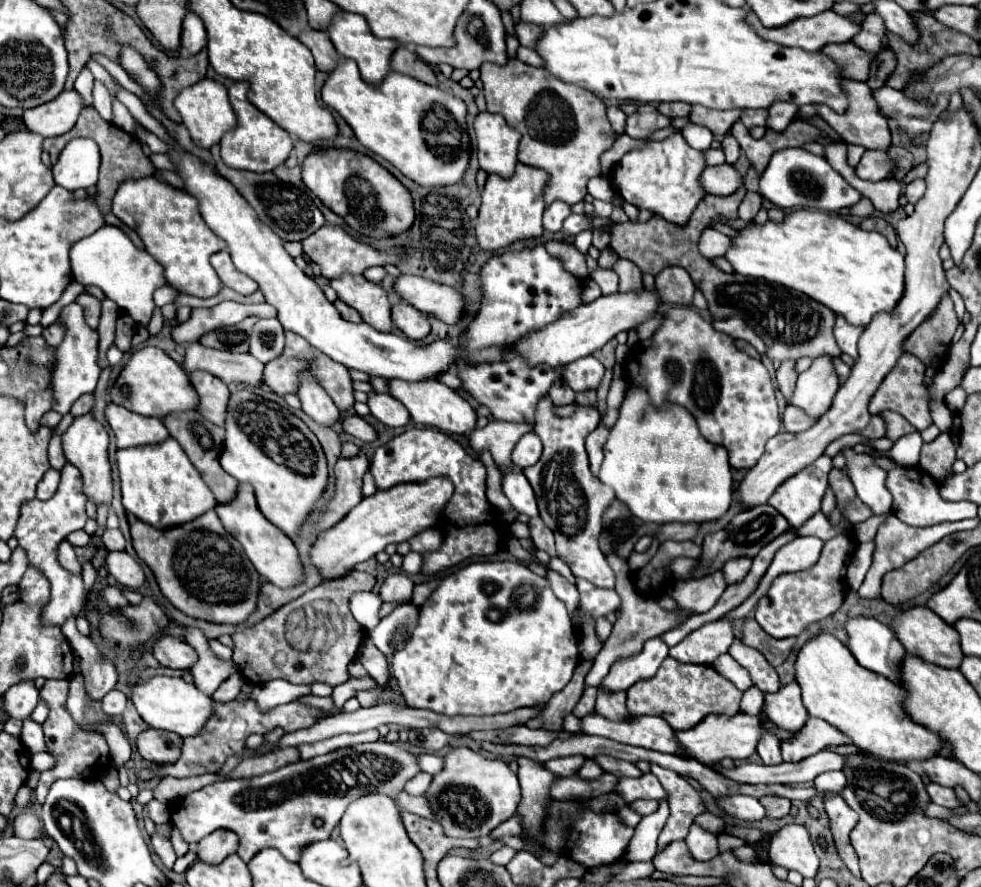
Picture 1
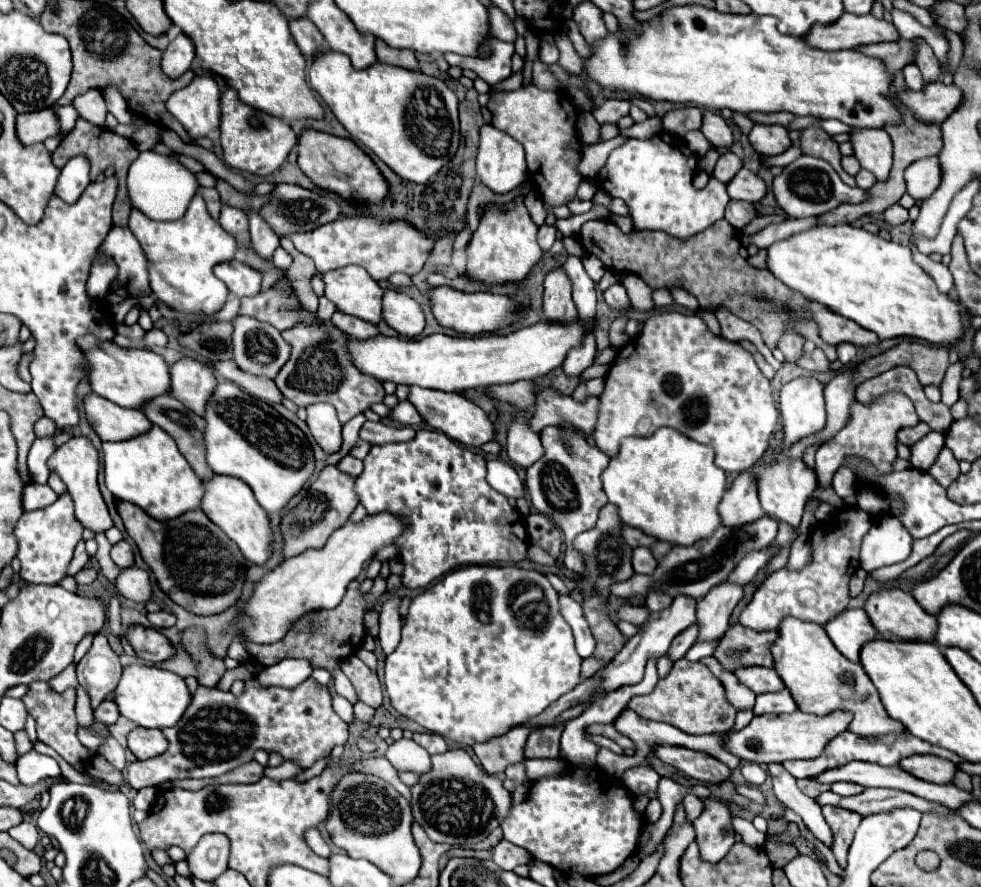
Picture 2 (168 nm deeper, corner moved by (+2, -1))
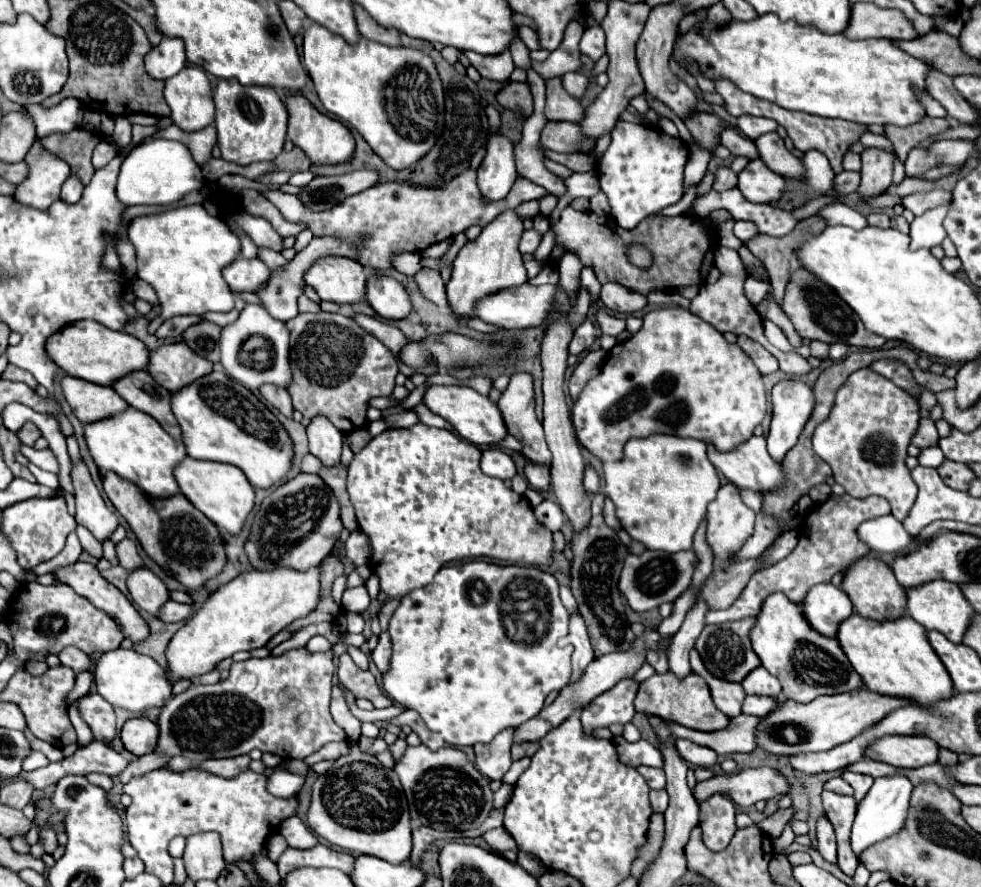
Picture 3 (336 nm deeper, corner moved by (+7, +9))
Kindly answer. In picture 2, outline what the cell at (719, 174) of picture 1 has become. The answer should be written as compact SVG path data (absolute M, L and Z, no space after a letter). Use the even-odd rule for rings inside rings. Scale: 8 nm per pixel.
M742 167L734 175L734 179L726 183L726 191L728 191L730 199L758 203L764 197L764 193L766 193L766 185L764 185L764 181L756 173L752 173L752 171Z

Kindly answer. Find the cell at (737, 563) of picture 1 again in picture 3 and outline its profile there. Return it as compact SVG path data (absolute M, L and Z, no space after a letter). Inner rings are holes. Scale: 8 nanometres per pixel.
M699 601L695 607L689 609L685 623L677 631L677 635L671 639L671 645L667 649L667 659L669 659L669 671L675 673L679 679L687 677L691 671L689 667L689 649L695 645L701 629L705 627L705 613L707 613L705 601Z

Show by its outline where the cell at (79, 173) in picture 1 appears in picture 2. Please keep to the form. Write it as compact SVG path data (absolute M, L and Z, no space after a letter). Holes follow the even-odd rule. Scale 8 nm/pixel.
M76 155L60 171L60 179L56 181L56 195L66 203L74 203L88 185L90 185L90 161L84 155Z

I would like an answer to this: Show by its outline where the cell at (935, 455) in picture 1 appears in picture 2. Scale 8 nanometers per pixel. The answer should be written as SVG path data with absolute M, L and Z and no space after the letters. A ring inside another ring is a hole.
M942 447L942 451L938 453L936 461L932 463L932 467L928 469L928 473L942 485L948 487L958 475L960 475L960 467L958 461L954 459L952 451L948 447Z

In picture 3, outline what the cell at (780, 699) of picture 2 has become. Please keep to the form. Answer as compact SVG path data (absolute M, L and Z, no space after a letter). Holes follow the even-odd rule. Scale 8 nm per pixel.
M753 695L753 697L745 697L743 707L741 707L741 713L763 717L763 715L767 715L775 705L777 705L777 699L773 699L773 697L757 697L757 695Z

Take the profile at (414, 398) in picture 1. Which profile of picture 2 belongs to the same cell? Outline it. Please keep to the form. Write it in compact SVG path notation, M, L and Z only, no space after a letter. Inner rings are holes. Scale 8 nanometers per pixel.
M410 387L408 401L416 407L416 411L424 419L424 423L428 423L430 427L446 433L450 439L454 439L458 443L464 443L468 447L470 445L480 447L480 445L494 439L494 425L488 421L488 415L478 405L474 405L466 397L462 397L460 393L428 391L428 389L422 389L422 387Z

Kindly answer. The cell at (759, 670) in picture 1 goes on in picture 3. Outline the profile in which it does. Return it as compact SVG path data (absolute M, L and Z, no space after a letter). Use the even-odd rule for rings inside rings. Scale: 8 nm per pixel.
M757 667L753 673L749 673L741 685L743 685L745 695L765 695L765 697L781 695L779 681L771 673L767 673L767 669L763 667Z

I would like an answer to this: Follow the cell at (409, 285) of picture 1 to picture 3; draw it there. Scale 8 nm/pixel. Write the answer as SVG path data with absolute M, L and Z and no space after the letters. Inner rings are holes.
M519 285L515 289L505 289L501 293L489 295L479 301L477 305L477 317L481 321L487 321L491 325L503 327L503 329L529 329L529 327L539 327L545 323L549 317L553 305L555 305L555 293L557 285Z

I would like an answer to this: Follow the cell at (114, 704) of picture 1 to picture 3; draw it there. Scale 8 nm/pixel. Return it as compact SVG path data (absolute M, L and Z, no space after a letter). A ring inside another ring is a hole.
M89 693L81 697L77 709L81 719L93 731L95 741L111 743L115 739L115 711L99 693Z

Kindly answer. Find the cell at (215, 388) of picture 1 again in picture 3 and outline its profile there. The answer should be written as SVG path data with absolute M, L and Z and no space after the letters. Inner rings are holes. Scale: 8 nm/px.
M161 345L149 353L149 375L167 391L177 391L213 371L213 363L195 355L187 345Z

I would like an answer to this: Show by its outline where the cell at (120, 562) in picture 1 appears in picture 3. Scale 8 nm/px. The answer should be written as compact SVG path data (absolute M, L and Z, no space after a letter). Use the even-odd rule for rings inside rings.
M149 569L131 571L127 579L127 587L133 597L133 603L137 603L141 609L145 609L153 617L159 617L161 607L167 603L171 595L167 585Z

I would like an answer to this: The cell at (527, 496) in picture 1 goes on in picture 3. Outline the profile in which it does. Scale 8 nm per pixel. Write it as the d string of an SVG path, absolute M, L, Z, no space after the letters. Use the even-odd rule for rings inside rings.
M489 447L489 449L483 451L483 455L481 455L481 471L491 475L491 477L499 477L503 481L511 479L517 473L513 459L499 447Z

